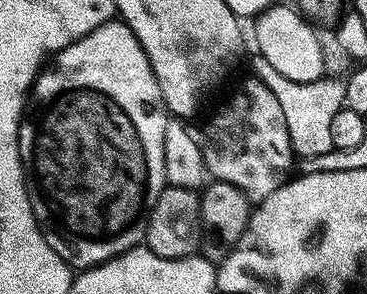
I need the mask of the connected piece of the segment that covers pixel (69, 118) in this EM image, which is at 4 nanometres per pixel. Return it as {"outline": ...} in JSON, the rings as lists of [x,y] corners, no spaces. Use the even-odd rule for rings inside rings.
{"outline":[[[120,20],[95,28],[95,32],[83,36],[83,40],[71,44],[56,55],[48,69],[38,74],[37,83],[33,86],[33,93],[29,95],[27,109],[21,123],[21,159],[25,165],[25,182],[29,185],[29,199],[37,221],[47,231],[45,236],[47,244],[51,244],[51,248],[55,248],[55,252],[59,252],[61,259],[72,266],[74,271],[84,272],[95,266],[102,266],[103,263],[126,254],[128,250],[138,249],[144,243],[147,220],[151,220],[151,212],[159,196],[167,188],[164,141],[167,138],[171,115],[165,107],[165,102],[167,102],[167,96],[159,92],[159,80],[155,80],[155,72],[151,68],[151,60],[147,52],[143,52],[143,44],[139,44],[135,32],[131,32],[131,28]]]}

